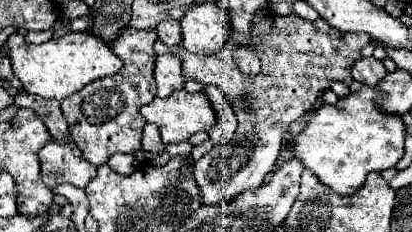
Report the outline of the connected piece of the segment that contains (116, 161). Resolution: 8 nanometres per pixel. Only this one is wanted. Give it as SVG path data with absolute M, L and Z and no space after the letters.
M115 154L107 164L119 174L133 174L133 170L135 170L133 154Z

